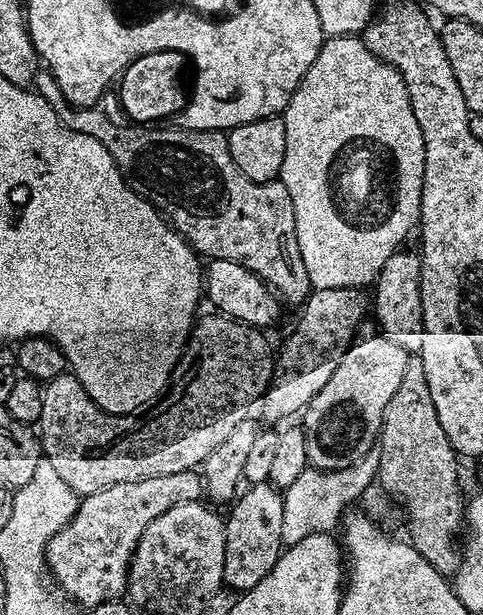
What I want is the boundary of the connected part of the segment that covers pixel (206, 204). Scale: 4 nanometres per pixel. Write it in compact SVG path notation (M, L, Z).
M47 68L37 69L34 89L36 93L42 95L52 105L54 112L61 118L64 125L69 126L74 132L82 132L86 136L94 136L94 140L98 140L98 144L102 144L102 148L106 148L106 152L110 152L110 156L114 156L114 164L118 164L122 176L128 182L128 187L136 194L141 194L141 196L148 199L150 205L168 219L170 225L192 245L193 250L197 254L203 256L205 259L234 260L234 264L242 264L246 268L250 268L250 272L254 272L254 276L258 276L263 280L287 305L289 302L290 305L299 307L308 299L308 295L312 293L313 289L310 284L310 276L306 276L306 264L302 264L302 252L298 248L296 217L294 216L294 204L290 200L290 192L286 192L283 182L279 180L275 182L255 182L246 176L242 176L242 172L238 172L238 164L234 164L234 156L230 156L227 133L218 130L189 130L187 128L181 128L181 130L154 130L158 128L153 128L148 124L125 124L126 126L119 126L118 123L111 122L100 111L100 108L74 108L64 98L58 80L55 79L55 76Z

